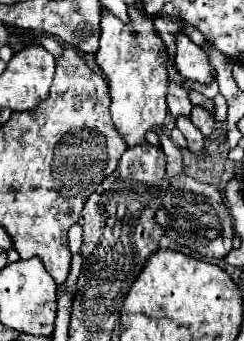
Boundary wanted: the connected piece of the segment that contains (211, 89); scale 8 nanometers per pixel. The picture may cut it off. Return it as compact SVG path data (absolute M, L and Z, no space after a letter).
M212 80L210 84L198 84L198 82L186 82L184 88L194 88L194 90L200 90L206 98L214 98L218 94L218 84L216 80Z

